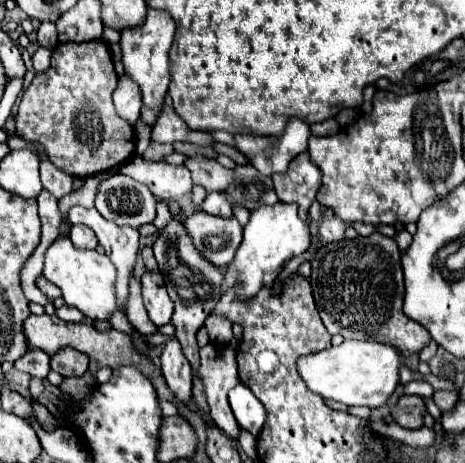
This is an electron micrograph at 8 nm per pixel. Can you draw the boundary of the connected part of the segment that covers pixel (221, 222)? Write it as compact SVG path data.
M196 212L184 220L194 248L214 266L228 266L242 242L242 226L236 218L218 218Z

